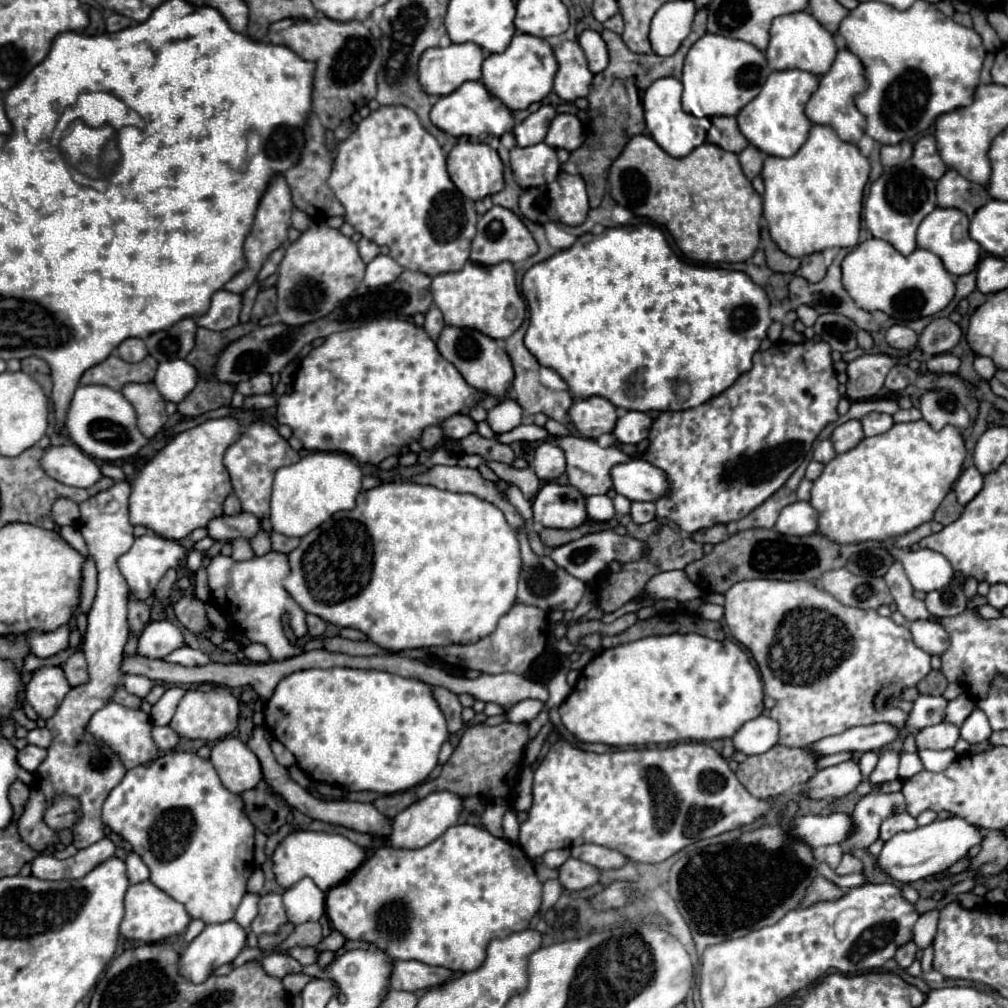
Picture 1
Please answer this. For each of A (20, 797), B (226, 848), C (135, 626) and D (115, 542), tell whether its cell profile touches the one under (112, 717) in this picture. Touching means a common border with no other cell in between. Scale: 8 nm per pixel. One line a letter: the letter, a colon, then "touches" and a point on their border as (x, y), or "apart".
A: apart
B: touches (144, 763)
C: apart
D: touches (101, 741)

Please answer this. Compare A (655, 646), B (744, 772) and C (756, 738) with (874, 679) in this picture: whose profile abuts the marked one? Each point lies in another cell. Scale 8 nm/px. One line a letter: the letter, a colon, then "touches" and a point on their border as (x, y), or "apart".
A: touches (761, 679)
B: touches (793, 746)
C: touches (778, 724)

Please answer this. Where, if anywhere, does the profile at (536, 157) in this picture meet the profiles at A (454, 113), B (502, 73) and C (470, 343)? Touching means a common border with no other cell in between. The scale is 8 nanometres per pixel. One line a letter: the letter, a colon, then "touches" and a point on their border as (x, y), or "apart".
A: apart
B: apart
C: apart

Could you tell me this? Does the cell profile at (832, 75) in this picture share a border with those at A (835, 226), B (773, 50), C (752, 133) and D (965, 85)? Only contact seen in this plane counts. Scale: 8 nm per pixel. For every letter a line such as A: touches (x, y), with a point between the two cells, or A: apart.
A: touches (835, 133)
B: touches (831, 63)
C: touches (808, 100)
D: touches (864, 87)

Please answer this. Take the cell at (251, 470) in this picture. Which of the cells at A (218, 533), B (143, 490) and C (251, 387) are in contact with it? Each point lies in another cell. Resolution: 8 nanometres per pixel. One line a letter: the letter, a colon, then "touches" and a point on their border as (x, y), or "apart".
A: touches (251, 513)
B: touches (224, 463)
C: apart

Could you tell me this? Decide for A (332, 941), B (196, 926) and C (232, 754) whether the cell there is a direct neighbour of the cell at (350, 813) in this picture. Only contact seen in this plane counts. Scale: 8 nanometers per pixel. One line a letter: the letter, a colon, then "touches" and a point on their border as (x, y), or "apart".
A: apart
B: apart
C: touches (258, 759)

